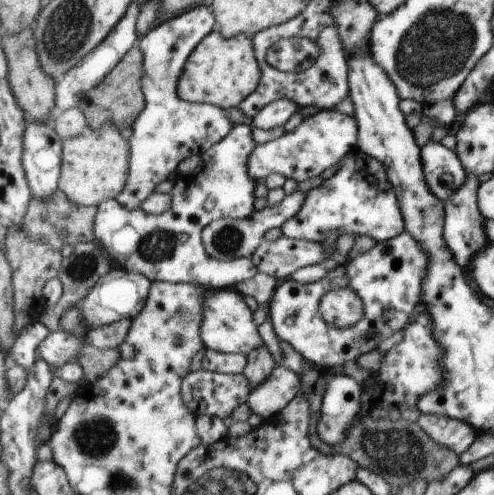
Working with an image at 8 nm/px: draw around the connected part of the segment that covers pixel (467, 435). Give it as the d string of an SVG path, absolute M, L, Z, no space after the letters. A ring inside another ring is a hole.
M422 413L418 424L432 440L454 450L459 456L470 450L478 438L477 432L468 422L444 414Z

